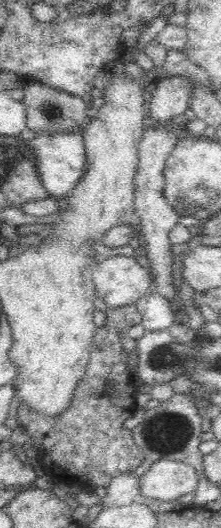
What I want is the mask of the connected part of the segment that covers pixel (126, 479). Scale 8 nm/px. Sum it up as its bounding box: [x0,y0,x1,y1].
[101,471,140,510]

